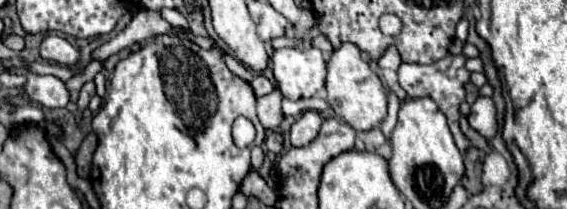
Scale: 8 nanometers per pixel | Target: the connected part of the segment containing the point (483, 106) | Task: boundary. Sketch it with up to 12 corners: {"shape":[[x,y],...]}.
{"shape":[[480,96],[468,116],[470,126],[486,140],[498,132],[496,106]]}

